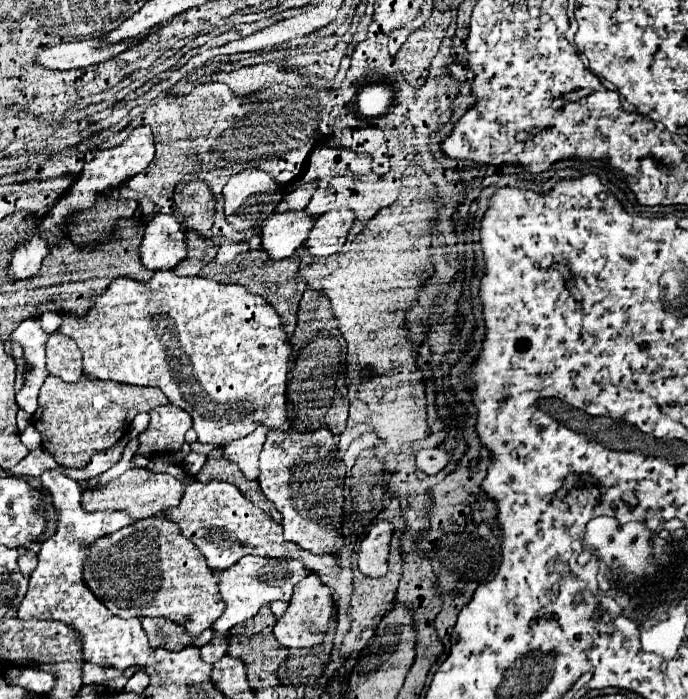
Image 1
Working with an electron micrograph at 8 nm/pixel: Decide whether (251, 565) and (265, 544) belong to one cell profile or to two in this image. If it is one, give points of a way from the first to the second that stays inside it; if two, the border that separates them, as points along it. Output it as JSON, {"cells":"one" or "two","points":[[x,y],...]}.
{"cells":"two","points":[[217,572],[228,570],[233,564],[239,562],[243,556],[253,555],[302,560],[310,567],[312,573]]}

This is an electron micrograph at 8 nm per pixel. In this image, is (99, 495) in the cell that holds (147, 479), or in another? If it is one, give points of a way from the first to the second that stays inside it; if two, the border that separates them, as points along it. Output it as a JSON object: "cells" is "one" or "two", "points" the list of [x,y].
{"cells":"one","points":[[126,492]]}

